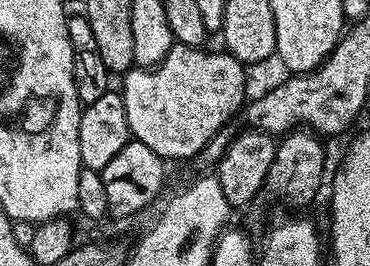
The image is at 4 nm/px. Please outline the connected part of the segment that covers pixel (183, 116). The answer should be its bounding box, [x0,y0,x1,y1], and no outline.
[121,43,247,161]

